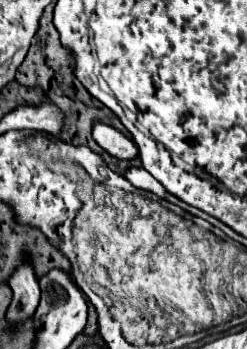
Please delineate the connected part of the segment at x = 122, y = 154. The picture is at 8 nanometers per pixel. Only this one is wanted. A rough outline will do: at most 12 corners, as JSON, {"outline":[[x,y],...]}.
{"outline":[[96,122],[94,140],[112,156],[138,156],[136,144],[116,128]]}

